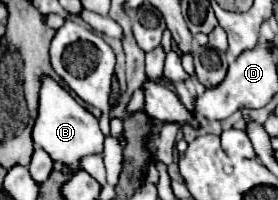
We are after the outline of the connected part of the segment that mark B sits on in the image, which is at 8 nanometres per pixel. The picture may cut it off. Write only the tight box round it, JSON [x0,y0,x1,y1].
[33,78,103,170]

